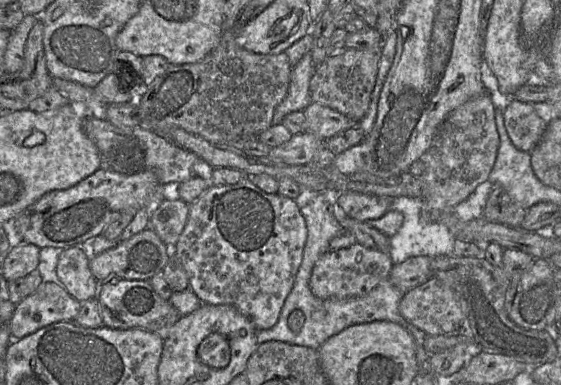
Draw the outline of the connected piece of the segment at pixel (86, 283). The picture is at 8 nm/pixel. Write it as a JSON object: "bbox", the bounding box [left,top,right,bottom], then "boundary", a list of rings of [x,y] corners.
{"bbox":[57,247,101,303],"boundary":[[[77,247],[60,252],[57,264],[57,281],[81,303],[97,297],[101,284],[89,268],[89,258]]]}

